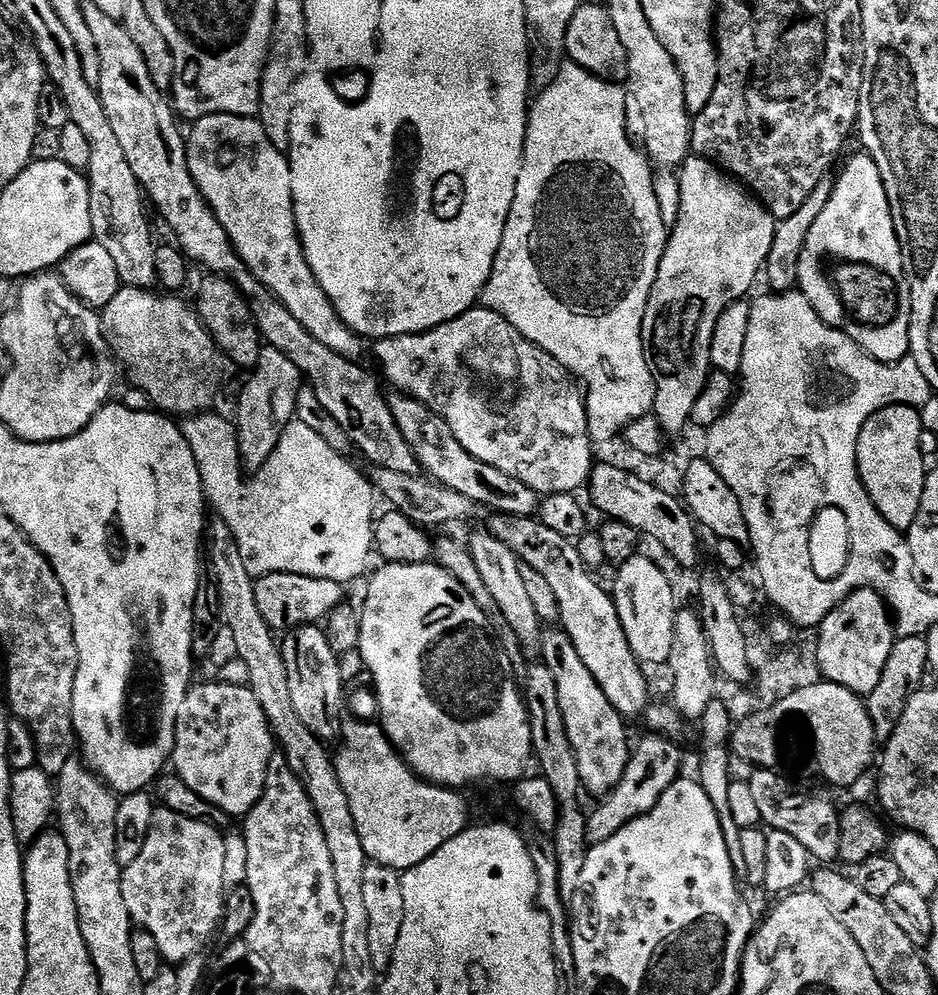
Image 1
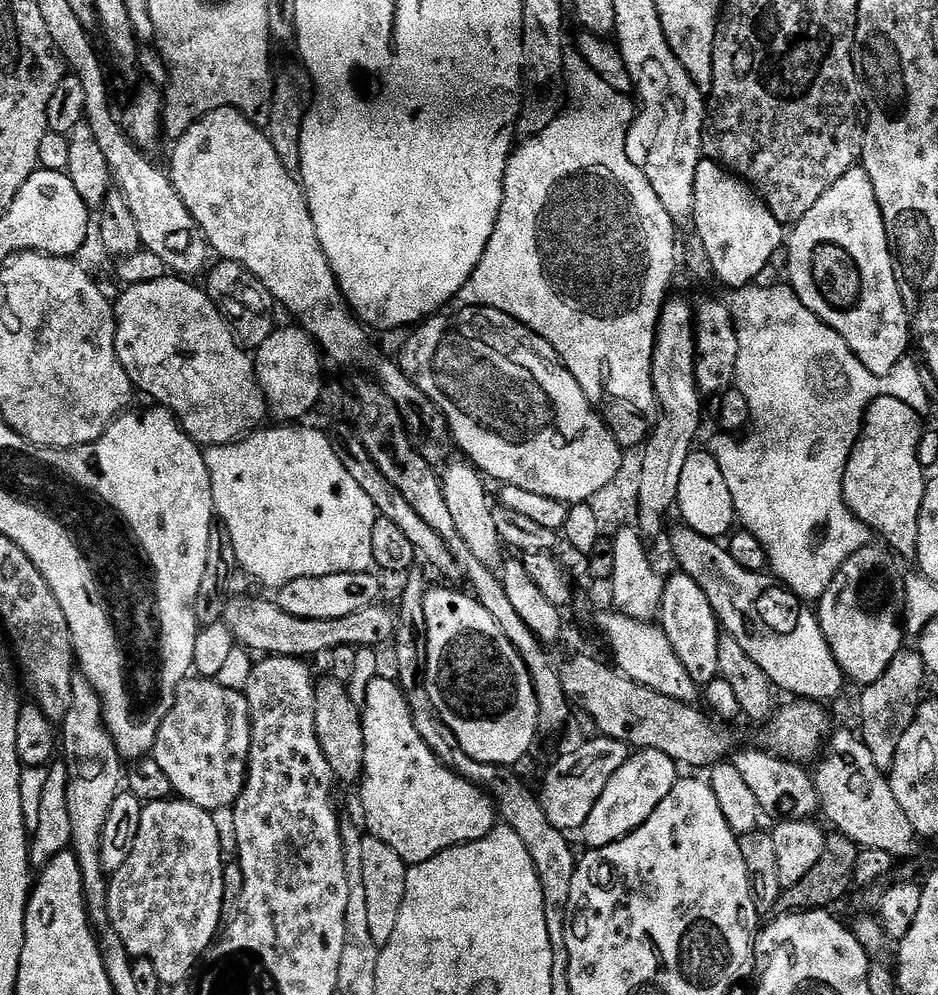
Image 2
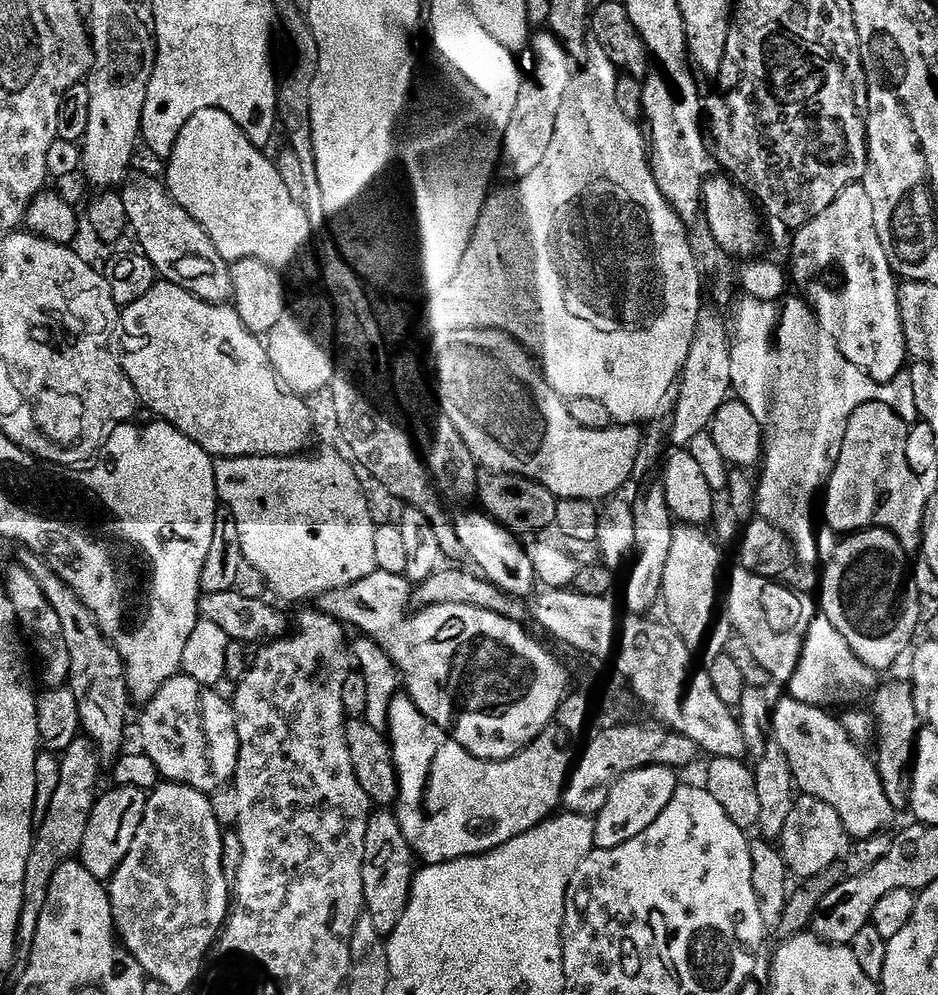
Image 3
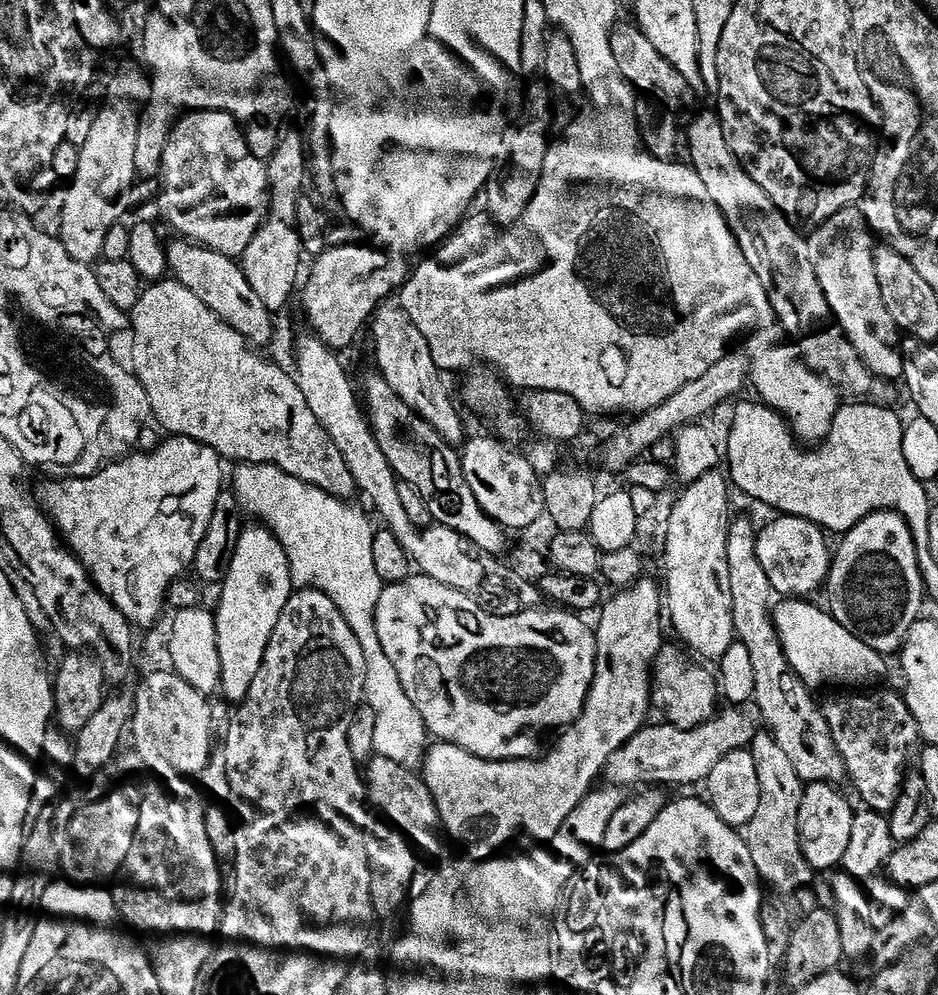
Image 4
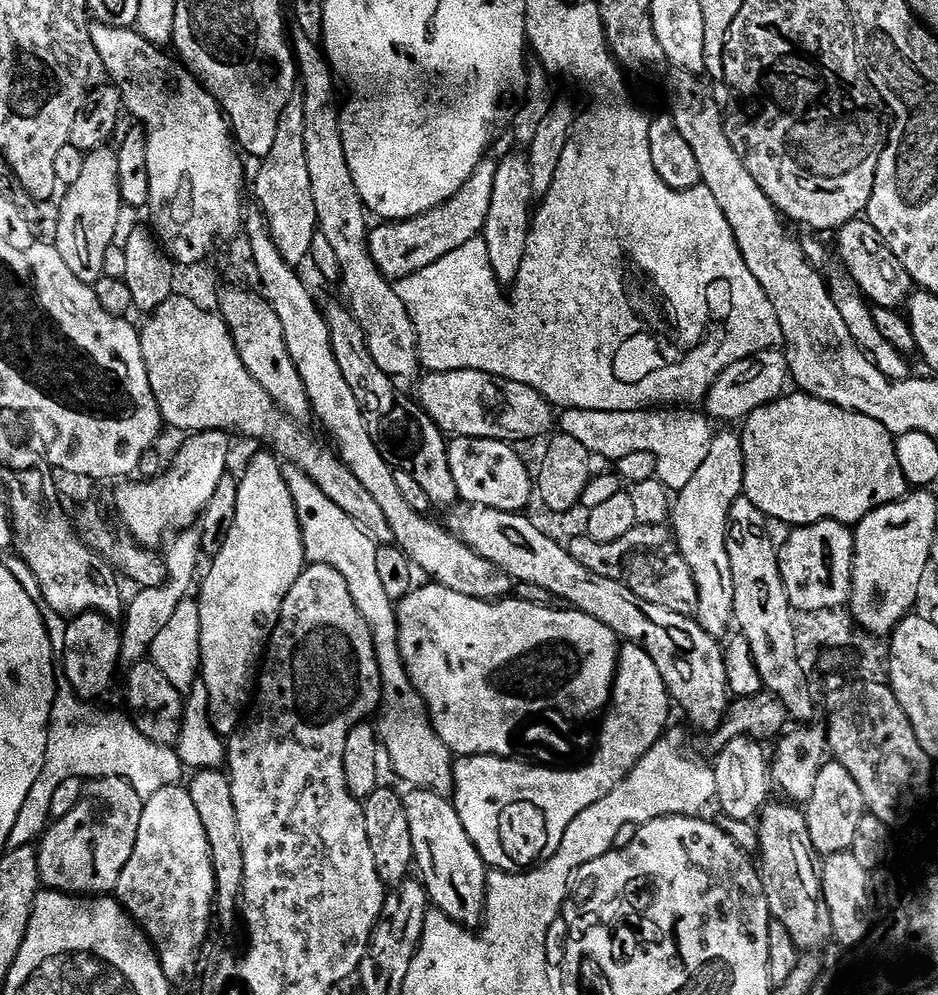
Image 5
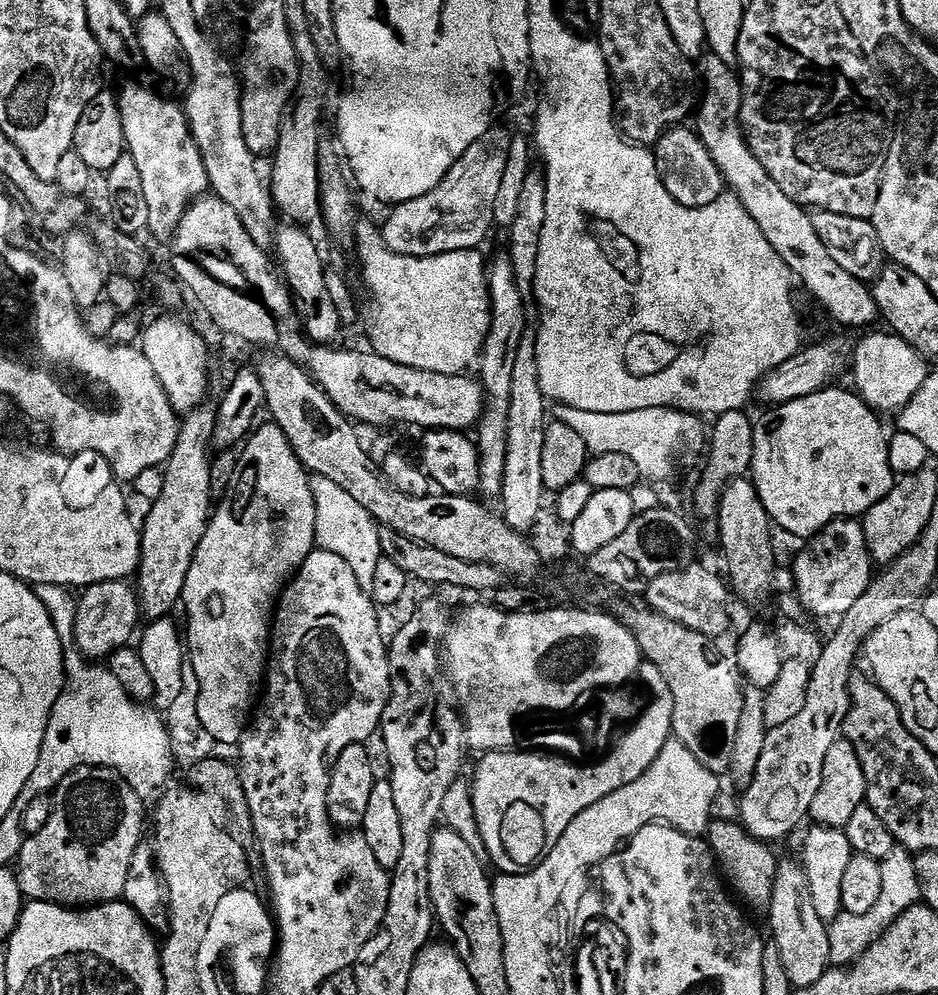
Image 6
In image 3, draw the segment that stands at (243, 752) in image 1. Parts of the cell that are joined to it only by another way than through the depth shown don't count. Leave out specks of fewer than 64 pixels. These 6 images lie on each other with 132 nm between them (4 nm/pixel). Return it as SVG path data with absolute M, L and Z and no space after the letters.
M178 675L170 678L154 694L154 698L143 705L140 716L140 740L144 743L142 752L154 762L158 772L165 781L173 784L185 784L205 794L215 794L227 789L235 781L238 766L238 730L236 714L227 699L216 693L215 687L194 682L194 678Z

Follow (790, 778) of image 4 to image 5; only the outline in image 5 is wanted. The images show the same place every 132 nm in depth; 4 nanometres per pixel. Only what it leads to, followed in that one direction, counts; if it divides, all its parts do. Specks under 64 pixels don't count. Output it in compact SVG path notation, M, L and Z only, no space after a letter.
M790 802L767 803L758 816L758 871L760 880L764 883L764 897L768 903L771 919L782 922L786 934L800 950L812 950L820 940L820 935L826 932L826 913L820 894L820 873L817 861L812 861L814 849L809 842L809 828L806 826L803 811Z

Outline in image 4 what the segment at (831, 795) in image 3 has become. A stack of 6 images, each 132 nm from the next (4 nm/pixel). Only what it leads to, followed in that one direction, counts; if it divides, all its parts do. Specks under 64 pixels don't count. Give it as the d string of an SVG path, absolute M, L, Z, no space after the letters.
M733 519L726 538L736 640L746 646L750 659L754 661L754 705L760 711L759 719L768 723L767 731L782 746L783 753L790 758L804 782L839 785L840 779L843 781L848 774L842 754L838 754L838 746L834 746L821 705L818 700L816 704L812 697L815 696L813 689L802 683L790 666L776 633L776 624L772 621L774 593L770 578L766 578L766 572L762 570L762 562L758 562L757 531L757 525L752 525L750 521Z

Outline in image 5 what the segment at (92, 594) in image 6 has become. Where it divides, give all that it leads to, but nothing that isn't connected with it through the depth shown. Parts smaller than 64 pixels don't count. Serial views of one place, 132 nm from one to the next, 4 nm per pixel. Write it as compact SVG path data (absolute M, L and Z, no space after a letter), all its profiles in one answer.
M84 612L68 620L66 646L62 657L62 674L70 682L72 691L77 696L92 702L112 684L116 676L116 667L121 667L120 634L117 627L108 617L97 612Z

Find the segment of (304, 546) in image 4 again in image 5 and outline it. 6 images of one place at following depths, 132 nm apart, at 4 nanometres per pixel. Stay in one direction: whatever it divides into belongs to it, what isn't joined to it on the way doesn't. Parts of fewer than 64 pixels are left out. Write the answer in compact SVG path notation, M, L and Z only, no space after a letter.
M288 464L284 478L298 514L305 561L308 564L330 566L335 572L342 574L346 586L350 586L350 598L354 598L358 614L362 614L366 626L370 626L380 671L378 740L387 763L388 760L392 763L397 778L405 780L408 786L425 788L439 796L451 797L454 754L446 746L446 742L438 738L424 699L412 685L410 674L404 665L398 646L396 604L386 594L382 577L378 574L378 545L357 526L354 518L346 514L346 510L338 510L338 506L334 506L334 502L330 502L330 498L322 494L318 485L298 465Z

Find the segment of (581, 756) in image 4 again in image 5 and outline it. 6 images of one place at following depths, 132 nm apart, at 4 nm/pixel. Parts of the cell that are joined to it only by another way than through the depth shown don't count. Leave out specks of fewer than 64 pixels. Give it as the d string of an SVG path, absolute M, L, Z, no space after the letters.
M624 642L613 653L611 679L608 681L607 695L604 696L603 703L600 704L600 707L592 708L590 714L588 714L588 711L584 712L584 720L588 720L588 726L590 726L586 740L590 744L590 752L596 758L596 762L592 764L592 767L585 768L583 772L572 772L572 775L561 775L554 772L532 771L530 768L520 767L520 763L517 760L503 760L501 756L459 757L452 766L454 782L452 783L451 799L454 801L458 810L458 818L462 818L462 826L466 826L466 834L470 834L470 842L474 842L474 846L478 850L480 857L484 859L485 865L489 869L498 872L526 872L543 864L545 860L549 860L558 850L558 846L562 846L562 838L566 834L566 826L570 826L570 822L574 822L574 818L578 818L578 814L582 814L582 810L586 810L586 806L594 806L594 802L606 798L606 794L610 794L610 790L614 790L614 786L618 786L618 782L622 782L626 778L626 774L630 774L630 770L634 770L634 766L638 761L664 735L666 729L669 727L668 704L670 708L668 687L662 678L662 674L658 674L658 666L654 666L654 658L650 658L650 654L640 644Z

